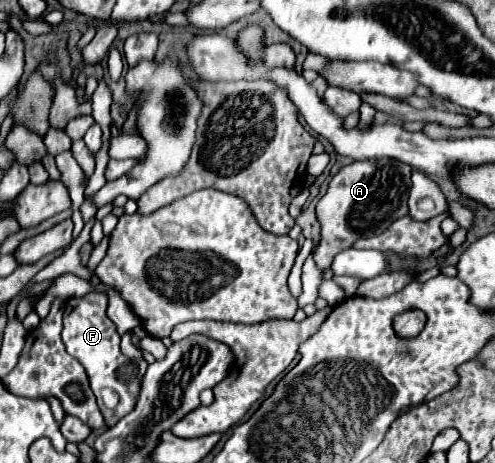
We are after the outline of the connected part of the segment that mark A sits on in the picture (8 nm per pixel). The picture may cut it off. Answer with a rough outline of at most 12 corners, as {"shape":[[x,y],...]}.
{"shape":[[343,166],[317,202],[325,270],[407,214],[411,166]]}

